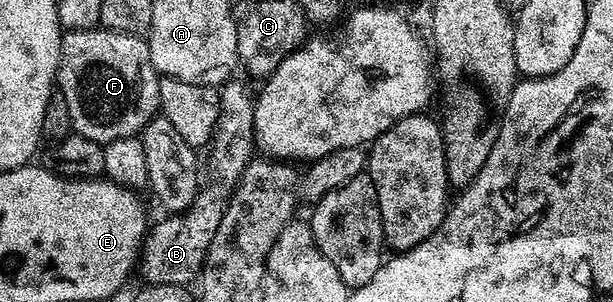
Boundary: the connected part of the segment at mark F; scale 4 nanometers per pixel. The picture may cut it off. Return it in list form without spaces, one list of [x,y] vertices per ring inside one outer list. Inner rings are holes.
[[[97,26],[78,30],[77,32],[65,31],[60,37],[60,65],[56,71],[56,84],[58,85],[59,95],[66,98],[66,106],[70,106],[70,118],[72,119],[72,130],[77,136],[85,136],[93,140],[95,144],[105,145],[127,136],[139,137],[144,131],[144,127],[150,123],[152,117],[160,112],[160,82],[156,67],[150,62],[150,50],[148,49],[147,39],[143,36],[131,36],[121,32],[112,32],[110,29]]]

